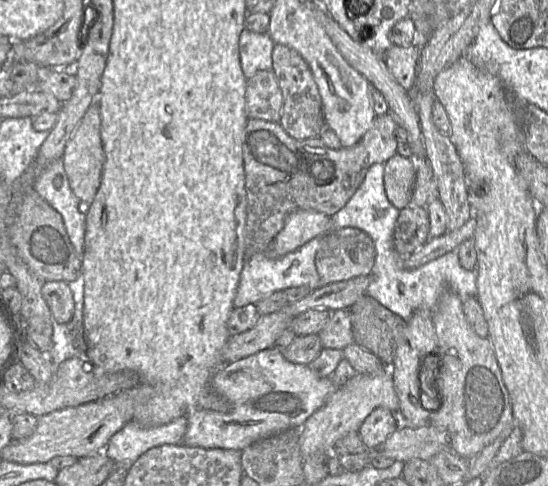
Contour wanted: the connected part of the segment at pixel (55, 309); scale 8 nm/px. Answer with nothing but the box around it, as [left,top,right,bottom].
[41,281,75,323]

